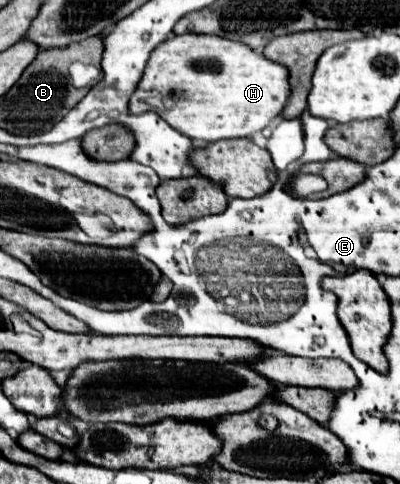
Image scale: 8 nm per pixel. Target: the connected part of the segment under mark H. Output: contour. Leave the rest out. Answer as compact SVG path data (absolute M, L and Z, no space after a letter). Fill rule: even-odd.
M184 33L166 39L152 51L144 75L130 97L128 111L132 115L154 111L182 135L210 143L250 137L262 131L284 109L290 95L288 89L286 67L254 53L248 45L216 35ZM156 95L162 99L160 107L146 101Z

